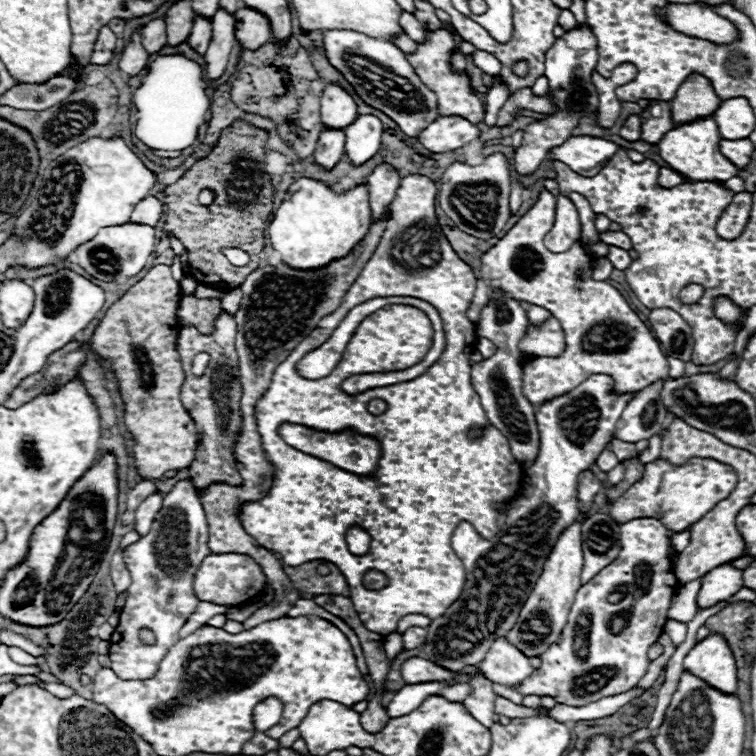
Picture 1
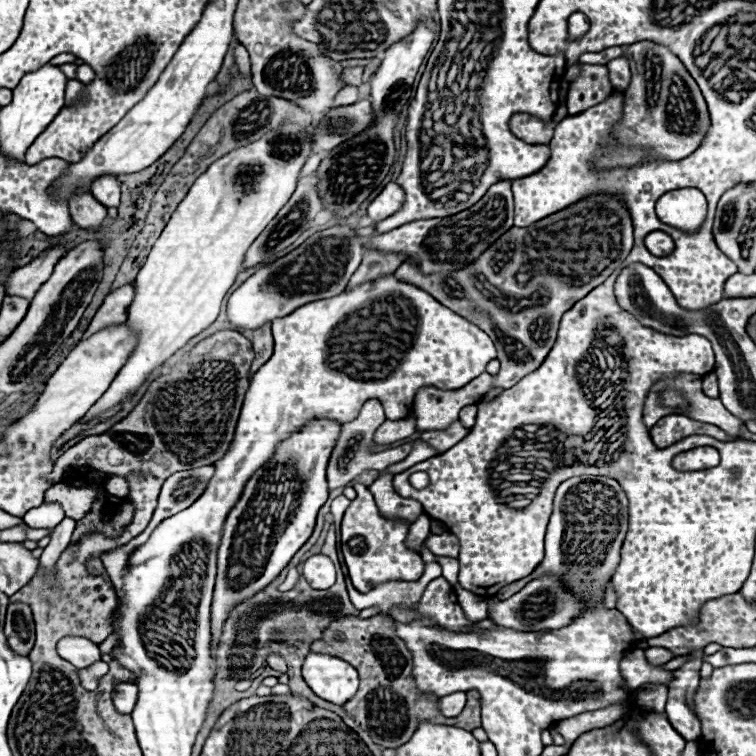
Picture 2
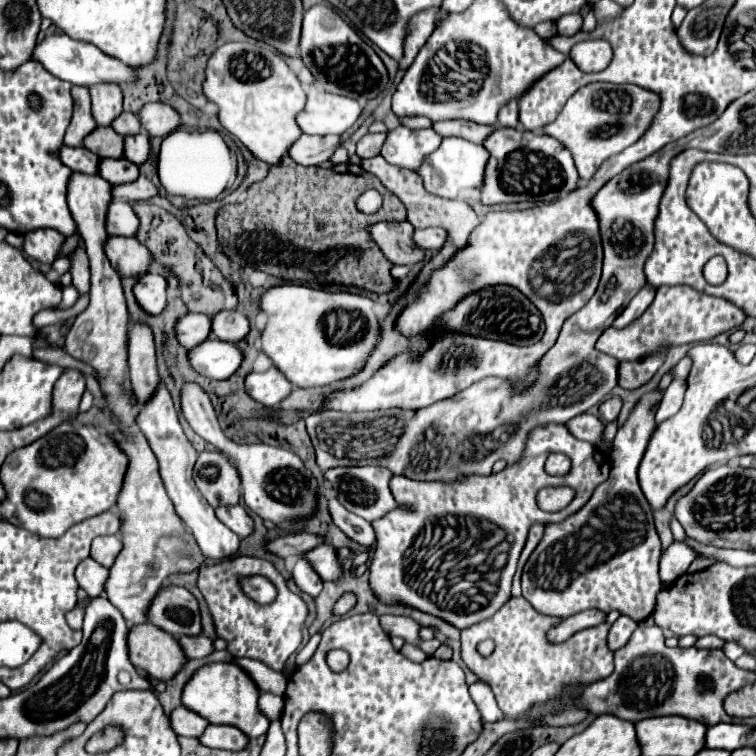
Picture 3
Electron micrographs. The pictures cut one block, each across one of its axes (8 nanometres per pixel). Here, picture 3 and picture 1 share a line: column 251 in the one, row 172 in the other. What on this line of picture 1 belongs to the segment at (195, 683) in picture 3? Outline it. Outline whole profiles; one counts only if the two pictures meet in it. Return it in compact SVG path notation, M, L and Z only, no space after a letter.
M702 118L692 124L682 124L672 128L664 138L658 142L660 158L678 174L686 178L686 182L726 182L732 176L738 176L736 166L728 162L720 154L720 134L714 118Z

